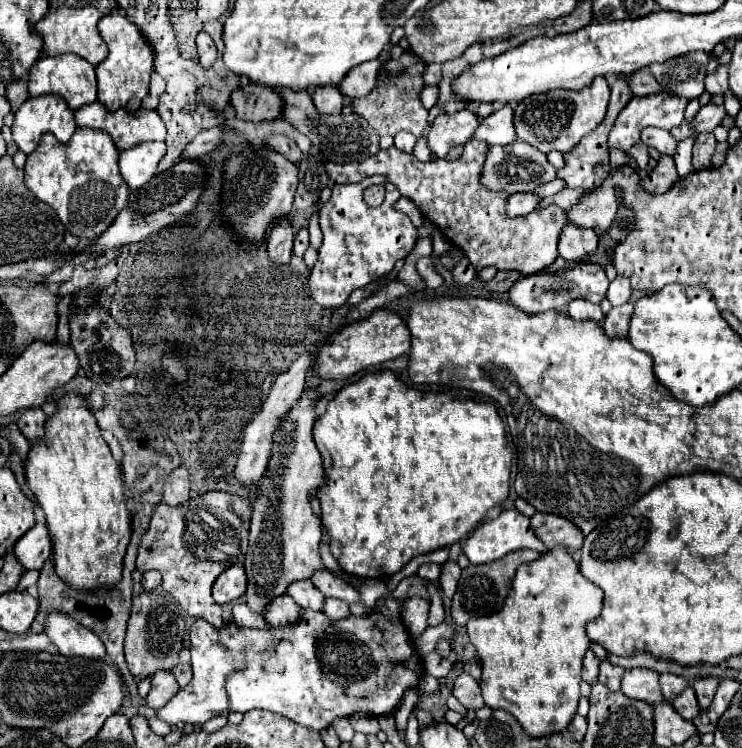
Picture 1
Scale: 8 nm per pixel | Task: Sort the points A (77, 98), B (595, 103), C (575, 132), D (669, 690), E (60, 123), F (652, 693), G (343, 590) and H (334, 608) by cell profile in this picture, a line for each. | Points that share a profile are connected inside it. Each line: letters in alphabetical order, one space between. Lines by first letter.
A
B C
D
E
F
G
H

